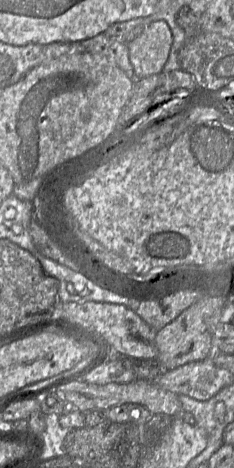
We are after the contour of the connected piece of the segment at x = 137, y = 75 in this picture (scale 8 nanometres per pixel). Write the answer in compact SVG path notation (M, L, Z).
M154 21L129 42L129 59L134 79L142 79L163 71L168 60L173 36L166 21Z

